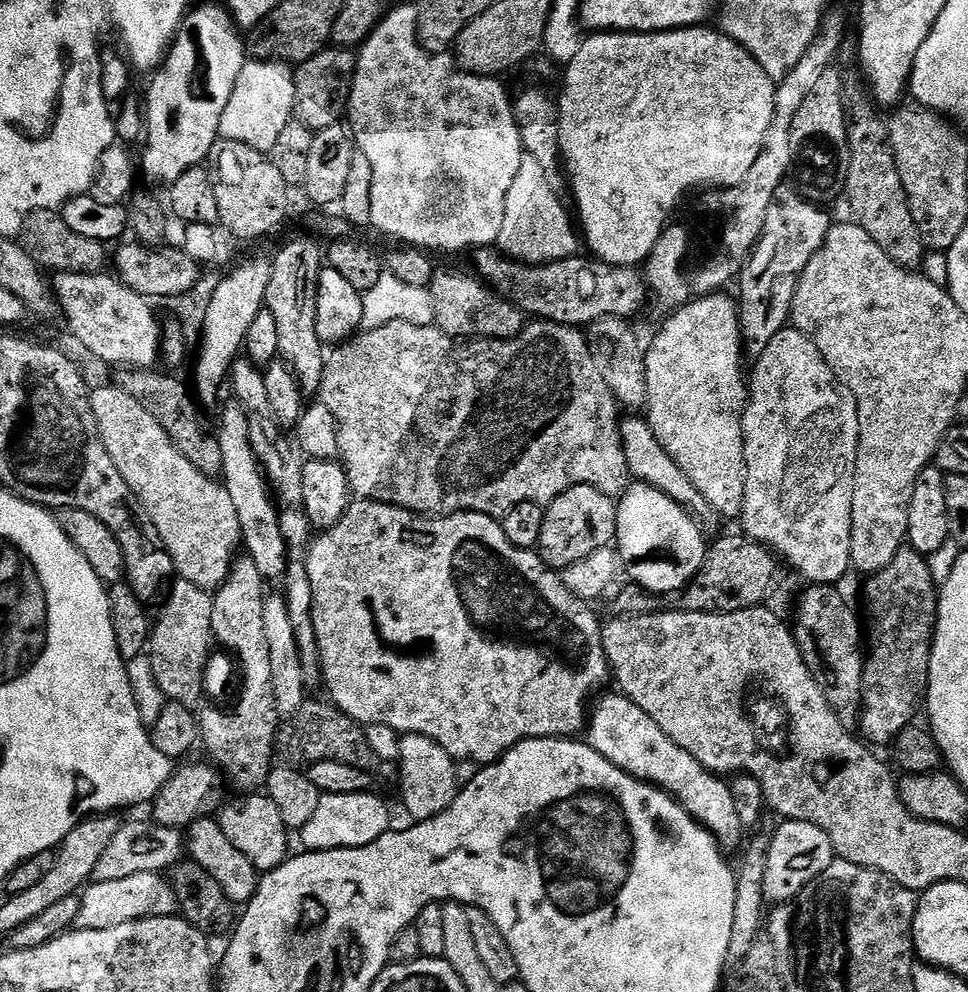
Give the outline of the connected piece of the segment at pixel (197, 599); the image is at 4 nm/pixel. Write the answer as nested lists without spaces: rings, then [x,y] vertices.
[[[177,579],[171,585],[172,593],[160,612],[160,617],[155,617],[154,627],[150,635],[150,657],[153,664],[153,676],[164,696],[174,703],[191,710],[198,709],[200,703],[206,700],[205,695],[205,672],[214,648],[214,637],[212,634],[212,596],[203,588],[199,588],[194,582],[186,582]]]

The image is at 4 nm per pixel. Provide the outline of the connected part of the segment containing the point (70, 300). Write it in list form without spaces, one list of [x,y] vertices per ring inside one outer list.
[[[59,272],[51,277],[52,295],[56,297],[59,311],[72,331],[72,336],[92,356],[104,364],[118,364],[121,369],[151,369],[161,359],[161,321],[156,321],[156,312],[151,308],[149,297],[130,290],[115,275],[104,276],[100,272]]]

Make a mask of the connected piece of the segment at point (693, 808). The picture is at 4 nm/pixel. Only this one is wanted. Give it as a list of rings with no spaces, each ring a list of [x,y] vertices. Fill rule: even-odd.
[[[613,690],[609,696],[601,695],[595,701],[596,709],[591,709],[586,720],[586,742],[606,762],[616,764],[637,780],[643,780],[659,789],[666,789],[669,796],[676,797],[698,823],[704,825],[725,849],[736,848],[740,835],[746,832],[739,820],[734,802],[731,783],[725,777],[716,775],[702,766],[690,750],[684,750],[642,706],[638,706],[629,696]]]

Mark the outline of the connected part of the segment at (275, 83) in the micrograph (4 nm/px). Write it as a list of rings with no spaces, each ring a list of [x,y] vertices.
[[[249,59],[245,61],[235,82],[234,93],[222,112],[219,137],[223,141],[240,142],[268,154],[284,127],[293,119],[295,104],[295,71],[287,61]]]

